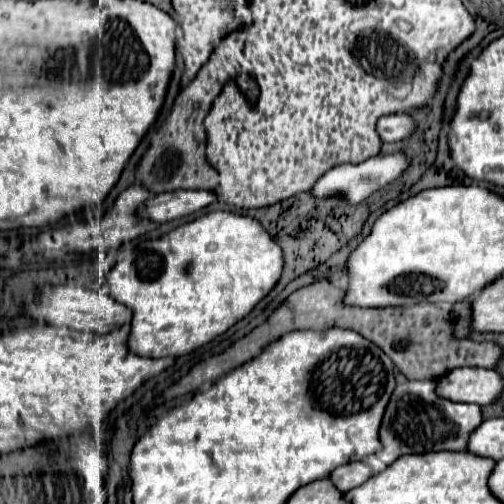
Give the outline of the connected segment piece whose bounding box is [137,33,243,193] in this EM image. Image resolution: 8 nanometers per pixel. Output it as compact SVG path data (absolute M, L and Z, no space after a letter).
M231 33L219 43L209 63L201 67L197 77L181 91L179 99L175 99L169 115L159 125L157 135L151 137L151 145L137 169L137 177L141 185L145 185L149 191L165 193L165 191L179 191L179 189L215 189L217 187L217 173L205 159L205 143L197 139L197 125L203 123L205 115L209 113L209 107L223 91L223 85L229 81L231 61L235 59L237 63L237 57L243 53L243 43L237 35L239 33Z

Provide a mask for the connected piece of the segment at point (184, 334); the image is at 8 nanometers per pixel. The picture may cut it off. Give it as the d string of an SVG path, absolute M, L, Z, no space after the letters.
M211 211L159 239L141 241L133 253L127 253L111 269L107 281L113 299L133 309L129 349L141 357L181 357L211 343L249 315L279 283L283 265L283 249L257 219L231 211Z

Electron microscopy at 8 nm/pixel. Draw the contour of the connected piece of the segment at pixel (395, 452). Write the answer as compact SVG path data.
M407 381L397 385L391 401L387 405L383 423L381 423L381 443L383 449L377 457L391 465L401 455L421 455L431 451L465 451L467 439L483 421L479 405L453 403L445 397L439 397L435 391L435 381Z

